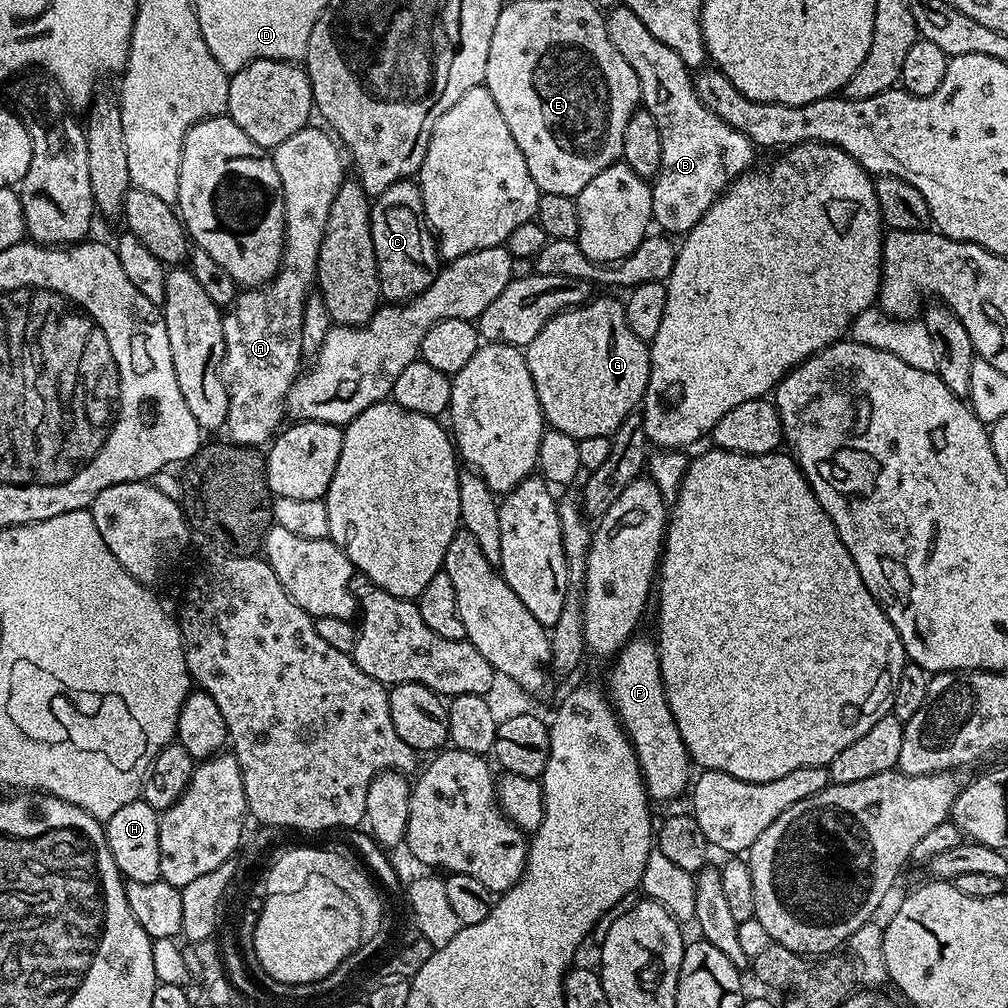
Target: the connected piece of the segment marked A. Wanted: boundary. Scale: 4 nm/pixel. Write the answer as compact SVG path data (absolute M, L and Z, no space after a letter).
M309 126L298 130L298 134L290 134L286 142L271 149L270 155L278 170L284 195L284 256L280 260L280 269L267 284L241 291L232 307L223 313L224 361L220 373L228 395L226 432L232 435L229 436L231 443L241 446L261 446L260 444L264 443L267 445L277 435L281 427L280 419L286 416L288 391L292 389L292 384L302 368L300 351L304 301L310 295L308 287L313 287L316 279L318 254L326 222L330 218L330 208L334 206L334 196L338 194L346 179L346 160L342 155L341 145L323 127L320 128Z

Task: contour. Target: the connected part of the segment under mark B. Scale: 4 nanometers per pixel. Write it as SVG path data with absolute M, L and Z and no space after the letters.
M617 6L612 13L607 13L606 23L610 42L614 42L614 50L630 62L630 70L634 70L640 83L641 105L654 117L658 138L662 138L660 171L651 181L655 227L668 234L689 232L714 201L753 167L754 145L738 130L726 126L718 114L702 106L692 85L693 73L666 42L658 42L658 38L646 30L634 10Z

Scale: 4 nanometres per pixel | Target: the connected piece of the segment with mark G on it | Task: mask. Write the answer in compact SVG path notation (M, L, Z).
M608 296L589 299L577 308L559 312L542 330L538 338L526 349L530 378L534 378L534 390L538 390L538 402L544 411L544 419L562 434L570 434L575 440L611 436L627 416L641 407L644 391L650 378L649 345L630 330L626 322L624 305Z

